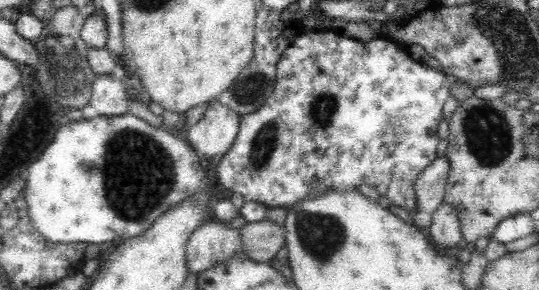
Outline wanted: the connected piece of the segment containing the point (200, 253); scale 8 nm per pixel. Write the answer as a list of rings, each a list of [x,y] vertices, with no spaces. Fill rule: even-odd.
[[[212,219],[193,231],[186,246],[185,260],[188,274],[199,274],[221,261],[233,257],[237,250],[243,250],[240,231],[231,227],[230,221]]]

